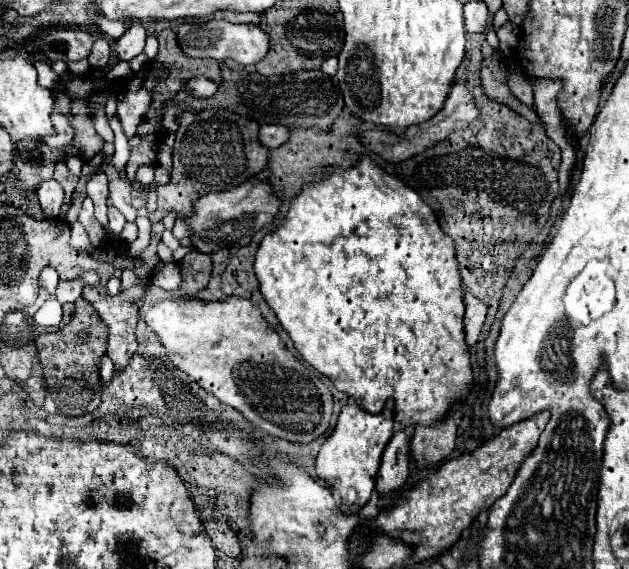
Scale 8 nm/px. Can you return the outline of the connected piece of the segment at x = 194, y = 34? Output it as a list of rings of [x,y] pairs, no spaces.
[[[212,19],[208,23],[184,23],[178,27],[178,43],[190,57],[210,57],[216,61],[236,61],[240,65],[256,65],[270,49],[268,35],[258,25],[234,25],[224,19]]]

